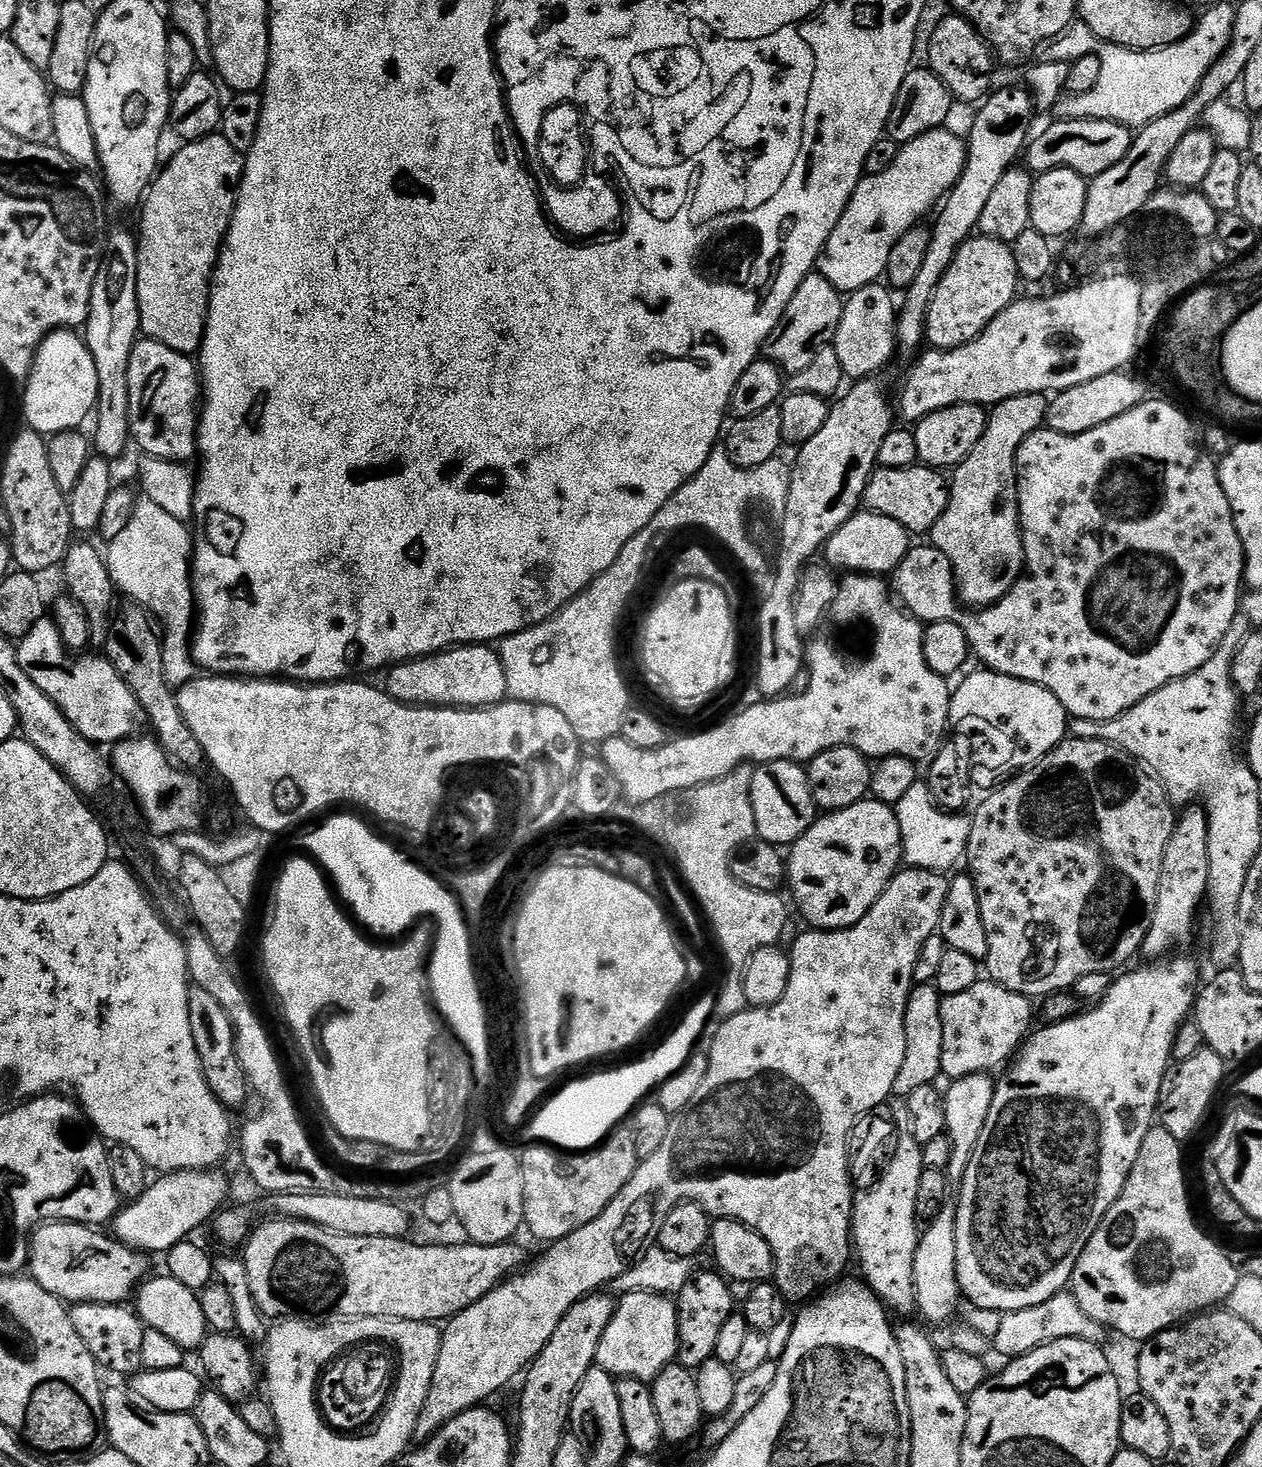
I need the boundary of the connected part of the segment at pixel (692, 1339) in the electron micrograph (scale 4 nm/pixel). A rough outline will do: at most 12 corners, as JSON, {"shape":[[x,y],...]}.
{"shape":[[693,1271],[674,1303],[676,1360],[697,1369],[715,1357],[734,1313],[719,1271]]}

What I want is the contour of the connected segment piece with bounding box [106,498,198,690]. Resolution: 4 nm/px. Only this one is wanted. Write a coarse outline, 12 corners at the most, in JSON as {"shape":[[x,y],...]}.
{"shape":[[147,498],[106,548],[158,621],[166,682],[195,680],[194,536]]}

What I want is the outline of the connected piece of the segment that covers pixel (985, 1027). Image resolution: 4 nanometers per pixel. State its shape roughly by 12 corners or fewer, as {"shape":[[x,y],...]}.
{"shape":[[990,978],[943,997],[940,1070],[995,1073],[1033,1027]]}

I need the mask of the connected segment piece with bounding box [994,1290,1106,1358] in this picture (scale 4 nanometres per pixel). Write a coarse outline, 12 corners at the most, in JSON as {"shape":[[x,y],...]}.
{"shape":[[1071,1291],[1002,1315],[994,1348],[1025,1356],[1062,1338],[1106,1329]]}

